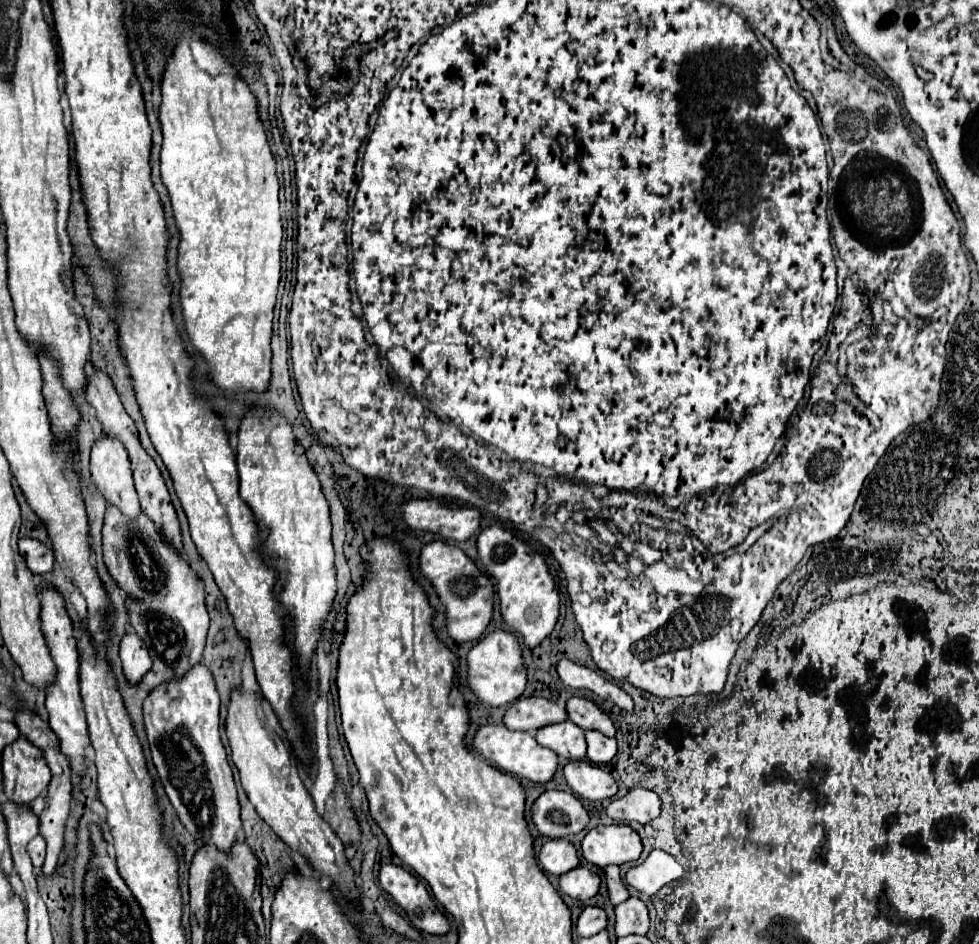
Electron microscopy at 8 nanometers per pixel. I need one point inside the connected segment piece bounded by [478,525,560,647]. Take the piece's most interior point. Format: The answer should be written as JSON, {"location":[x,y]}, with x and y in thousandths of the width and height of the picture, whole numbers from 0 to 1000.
{"location":[541,641]}

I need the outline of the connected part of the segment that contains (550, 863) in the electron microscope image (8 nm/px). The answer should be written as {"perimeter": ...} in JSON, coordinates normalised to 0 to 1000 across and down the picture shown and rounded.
{"perimeter":[[[560,889],[550,908],[552,918],[562,927],[576,927],[592,916],[588,899],[578,889]]]}

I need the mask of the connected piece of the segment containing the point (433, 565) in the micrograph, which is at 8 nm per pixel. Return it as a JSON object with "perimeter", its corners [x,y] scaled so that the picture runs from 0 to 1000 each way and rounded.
{"perimeter":[[[454,573],[437,575],[429,586],[429,605],[441,615],[449,637],[456,641],[458,671],[464,679],[484,679],[488,677],[503,656],[503,630],[505,620],[501,611],[490,607],[486,596],[468,579],[462,579]]]}

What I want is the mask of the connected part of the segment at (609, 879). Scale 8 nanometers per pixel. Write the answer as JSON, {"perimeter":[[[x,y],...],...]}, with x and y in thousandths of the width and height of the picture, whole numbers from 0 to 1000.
{"perimeter":[[[623,916],[619,921],[619,938],[621,938],[621,946],[623,946],[623,954],[627,959],[631,957],[637,957],[644,948],[641,948],[641,942],[633,929],[633,918],[631,916]]]}

